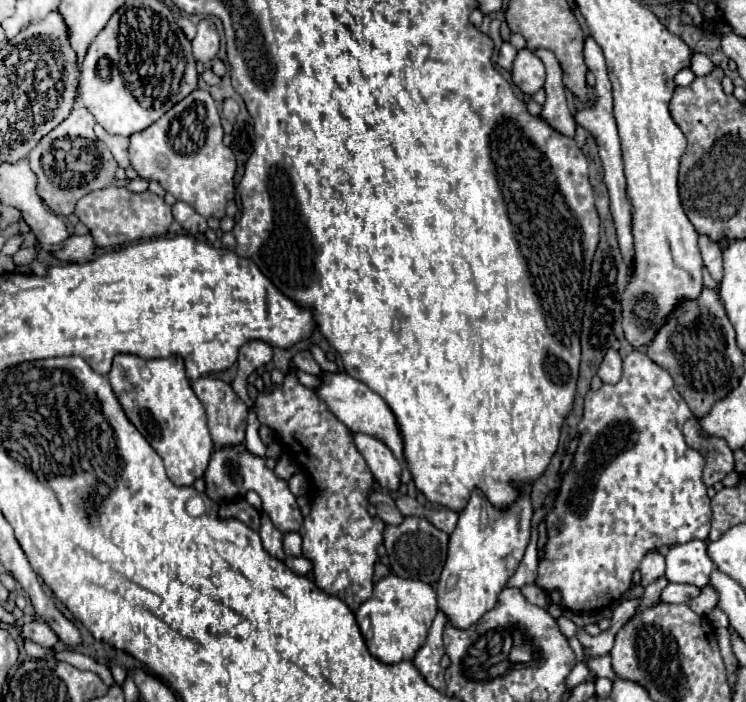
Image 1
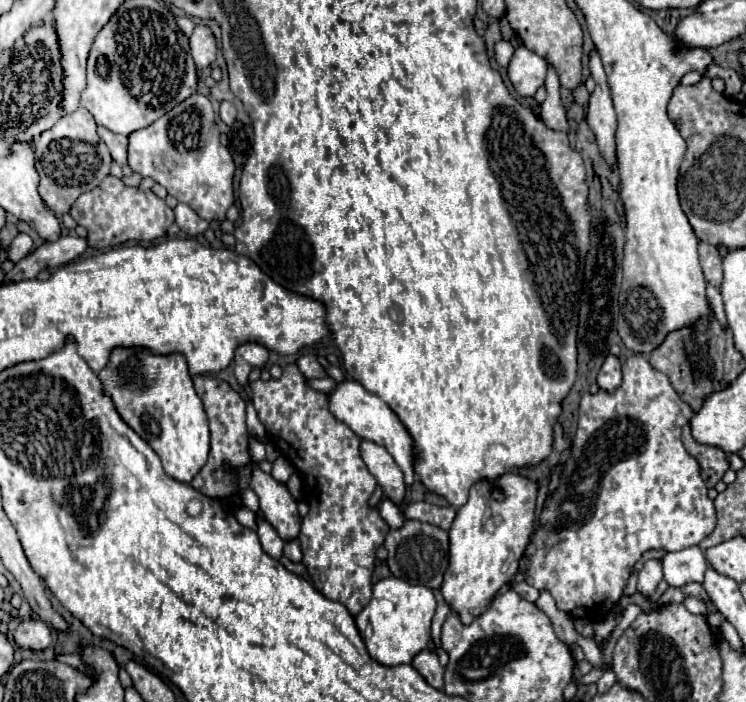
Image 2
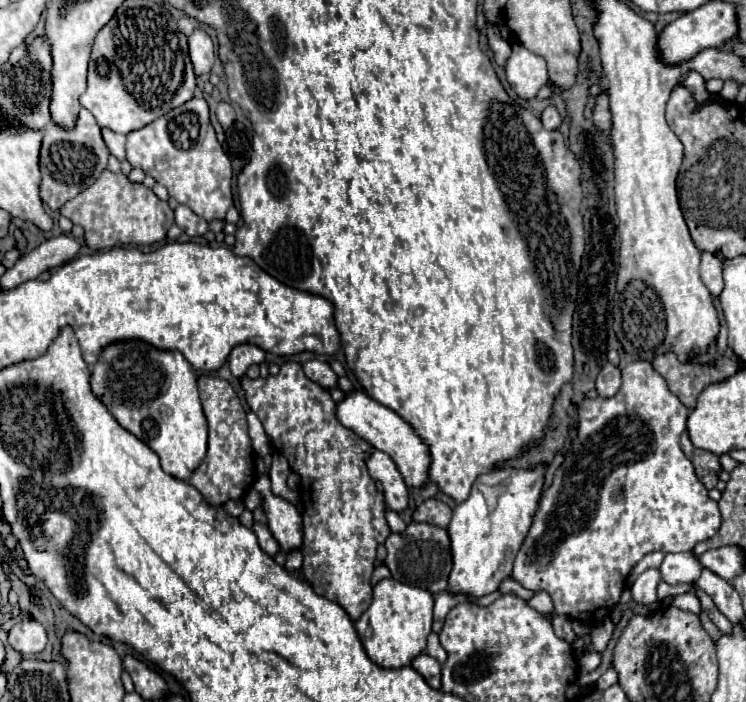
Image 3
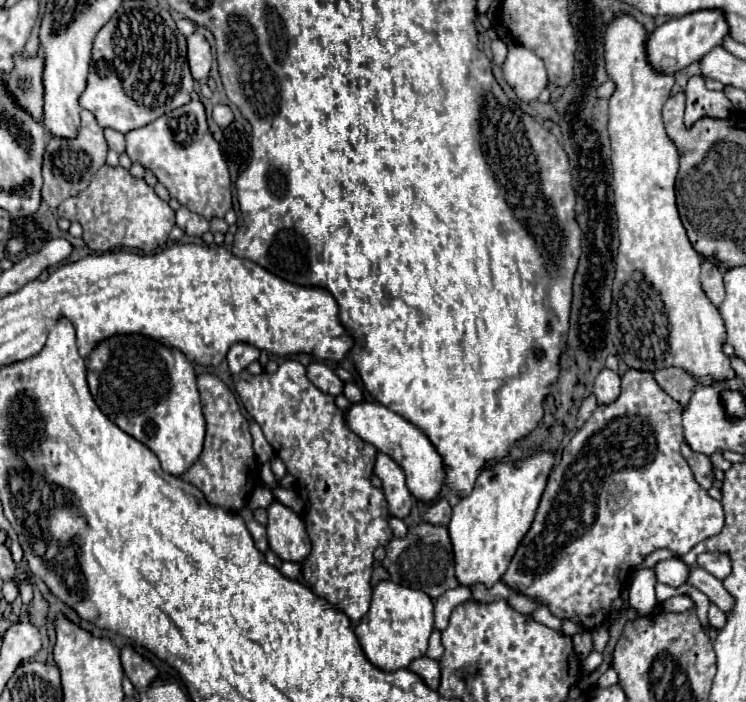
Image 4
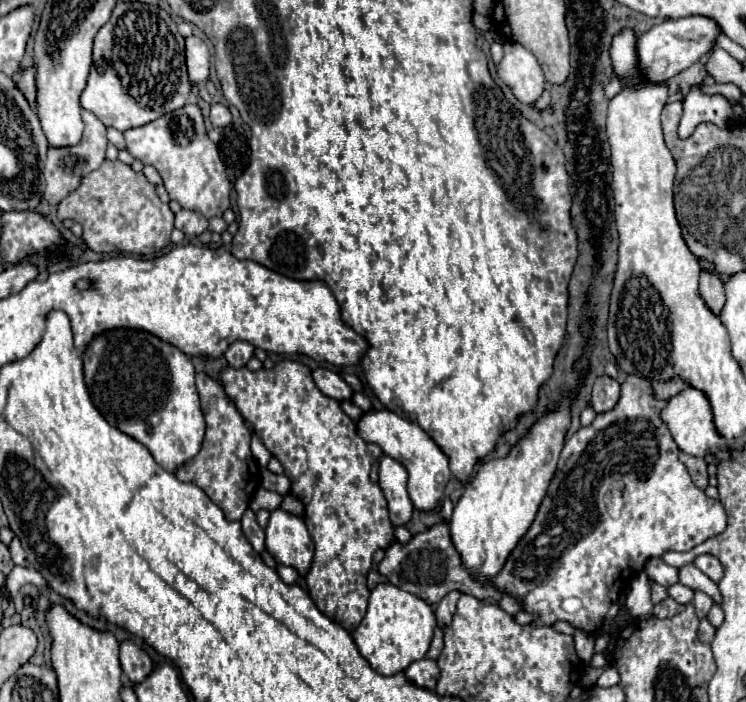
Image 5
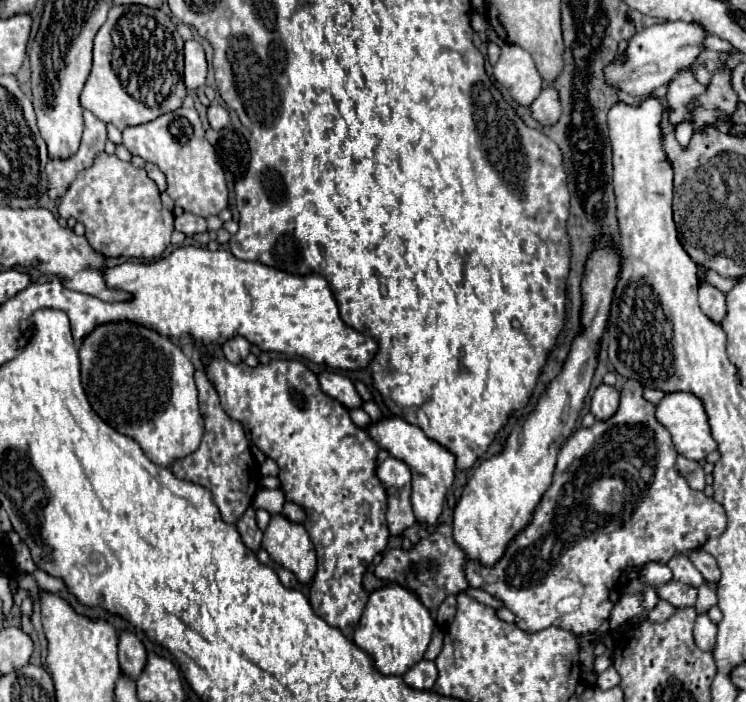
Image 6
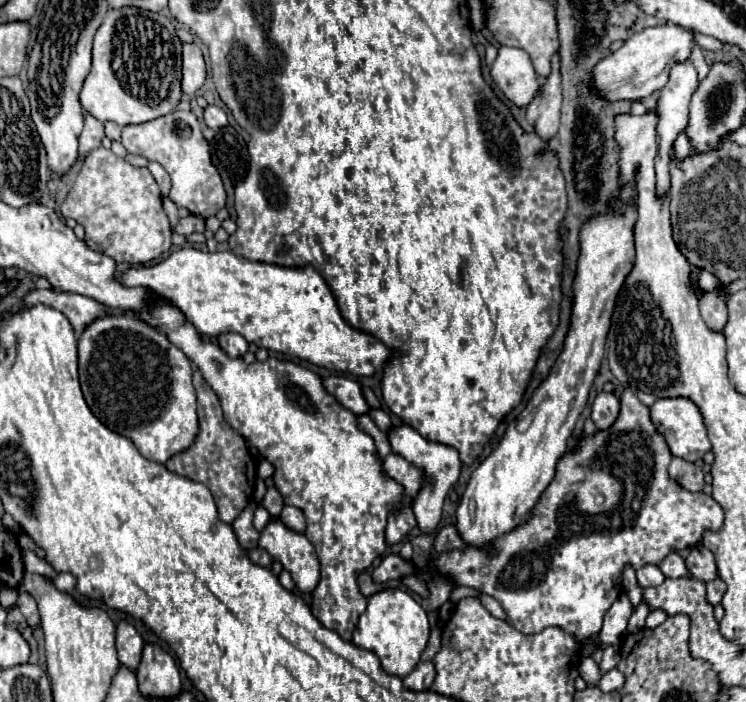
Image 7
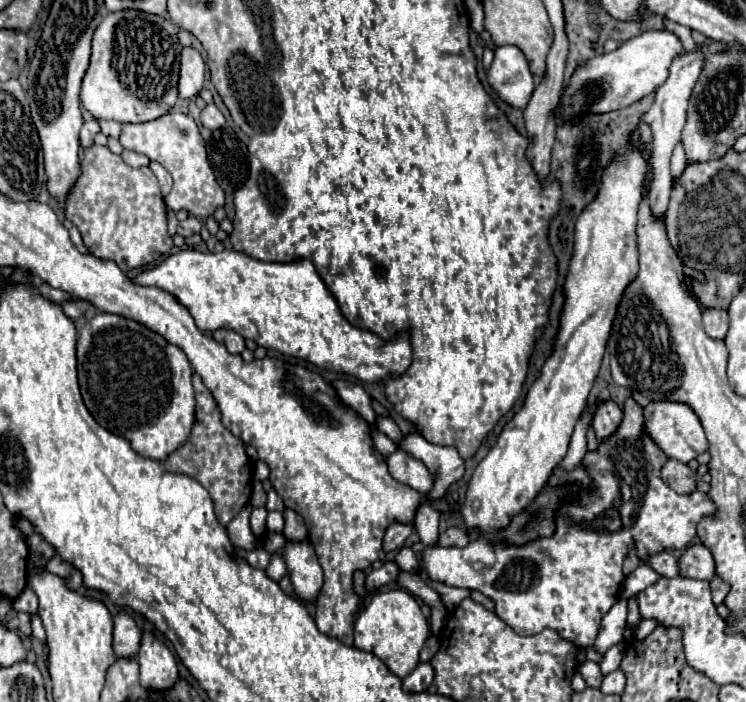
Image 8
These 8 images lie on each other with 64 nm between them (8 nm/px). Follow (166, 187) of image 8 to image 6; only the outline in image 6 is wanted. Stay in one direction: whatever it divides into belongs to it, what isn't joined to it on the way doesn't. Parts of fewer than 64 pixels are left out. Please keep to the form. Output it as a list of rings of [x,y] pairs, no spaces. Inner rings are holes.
[[[146,164],[146,172],[148,172],[148,176],[158,184],[160,192],[164,192],[164,190],[166,190],[166,176],[164,176],[164,172],[162,172],[156,164]]]

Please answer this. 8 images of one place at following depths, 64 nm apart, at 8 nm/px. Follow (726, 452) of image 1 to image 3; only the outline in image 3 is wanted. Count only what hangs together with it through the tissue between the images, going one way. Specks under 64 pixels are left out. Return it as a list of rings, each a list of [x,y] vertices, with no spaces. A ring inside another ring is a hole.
[[[686,432],[682,434],[682,450],[684,450],[684,454],[688,456],[688,460],[694,464],[694,470],[696,470],[698,480],[700,480],[708,490],[714,488],[716,482],[718,482],[718,472],[720,472],[718,456],[712,454],[712,452],[704,452],[704,450],[694,448]]]

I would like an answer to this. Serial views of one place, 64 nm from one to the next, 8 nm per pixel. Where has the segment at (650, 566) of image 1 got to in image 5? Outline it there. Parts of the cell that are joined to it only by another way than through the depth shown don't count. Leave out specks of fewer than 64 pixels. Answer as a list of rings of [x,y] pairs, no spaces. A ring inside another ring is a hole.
[[[638,572],[634,576],[624,606],[628,608],[630,616],[634,616],[634,618],[648,618],[648,616],[652,616],[652,608],[654,606],[650,602],[650,580],[648,580],[646,572]]]

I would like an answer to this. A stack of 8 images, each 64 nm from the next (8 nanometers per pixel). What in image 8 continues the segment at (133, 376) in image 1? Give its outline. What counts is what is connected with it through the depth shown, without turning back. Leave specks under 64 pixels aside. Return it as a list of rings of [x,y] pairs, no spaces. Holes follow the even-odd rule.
[[[96,312],[92,314],[78,334],[78,382],[84,404],[94,420],[108,432],[126,438],[134,452],[144,458],[162,462],[170,452],[186,442],[194,424],[194,388],[192,388],[192,368],[186,354],[166,342],[160,334],[148,330],[146,326],[116,314]]]

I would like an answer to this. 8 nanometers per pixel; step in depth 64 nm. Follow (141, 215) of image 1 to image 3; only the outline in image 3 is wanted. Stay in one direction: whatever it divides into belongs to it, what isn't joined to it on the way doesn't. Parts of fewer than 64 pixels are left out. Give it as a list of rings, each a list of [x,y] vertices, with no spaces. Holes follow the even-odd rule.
[[[104,170],[90,188],[68,200],[60,208],[60,214],[84,228],[84,240],[92,250],[108,250],[120,244],[152,246],[166,240],[168,228],[174,224],[174,212],[168,202],[162,202],[144,184],[130,182],[126,174],[114,174],[110,170]]]

